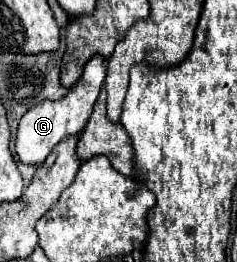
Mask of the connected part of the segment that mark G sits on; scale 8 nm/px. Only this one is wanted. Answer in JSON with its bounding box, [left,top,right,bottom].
[16,56,104,166]

